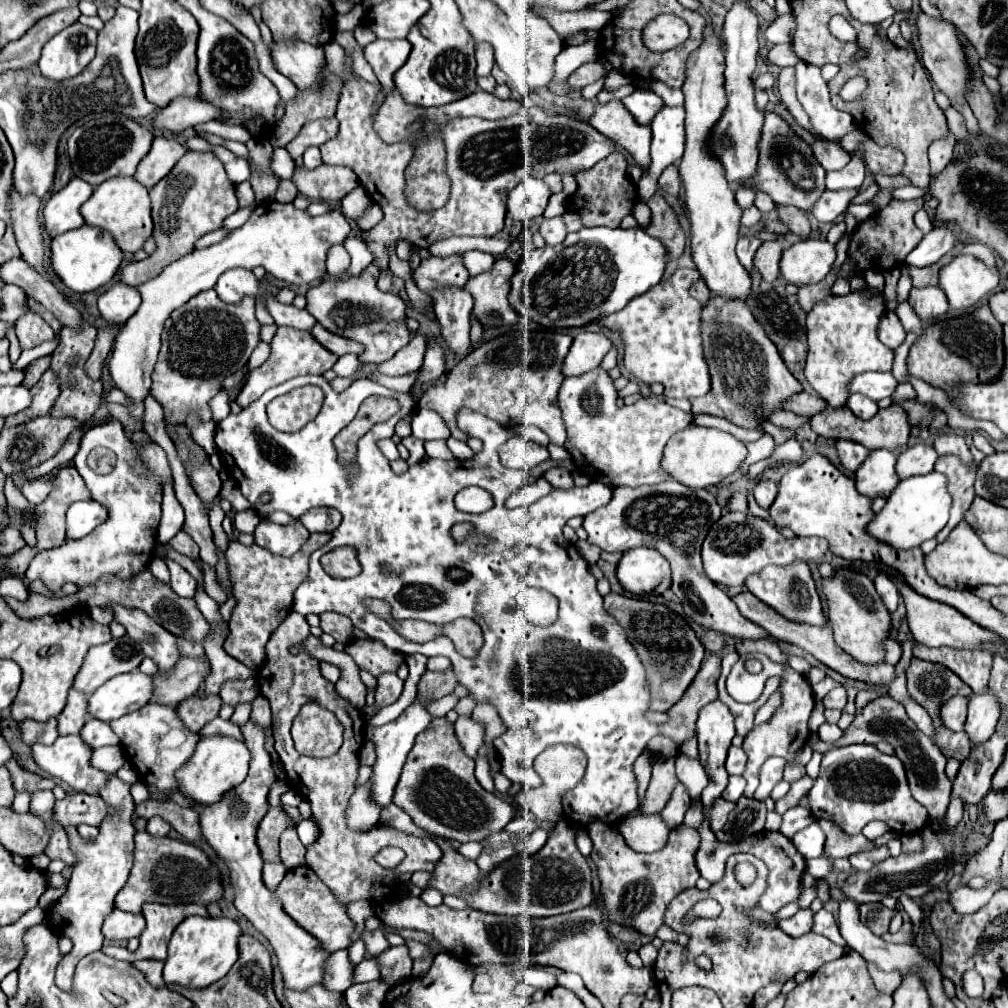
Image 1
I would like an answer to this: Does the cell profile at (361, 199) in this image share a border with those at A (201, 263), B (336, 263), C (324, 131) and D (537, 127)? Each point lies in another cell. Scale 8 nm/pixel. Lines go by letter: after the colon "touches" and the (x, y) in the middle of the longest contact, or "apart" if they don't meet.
A: touches (345, 216)
B: apart
C: apart
D: touches (366, 191)

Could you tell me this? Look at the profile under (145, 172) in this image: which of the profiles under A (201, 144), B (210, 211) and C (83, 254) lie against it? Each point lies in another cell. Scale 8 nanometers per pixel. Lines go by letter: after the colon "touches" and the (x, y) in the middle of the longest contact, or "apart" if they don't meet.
A: touches (186, 144)
B: touches (168, 172)
C: apart

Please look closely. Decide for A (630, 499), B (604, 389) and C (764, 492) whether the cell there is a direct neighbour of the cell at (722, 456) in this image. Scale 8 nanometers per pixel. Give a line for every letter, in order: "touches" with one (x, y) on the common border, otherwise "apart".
A: touches (687, 485)
B: touches (665, 447)
C: apart

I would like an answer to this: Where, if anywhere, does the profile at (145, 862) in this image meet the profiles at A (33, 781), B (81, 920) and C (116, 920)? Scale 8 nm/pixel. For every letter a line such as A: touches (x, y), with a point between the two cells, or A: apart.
A: apart
B: touches (129, 871)
C: touches (127, 911)

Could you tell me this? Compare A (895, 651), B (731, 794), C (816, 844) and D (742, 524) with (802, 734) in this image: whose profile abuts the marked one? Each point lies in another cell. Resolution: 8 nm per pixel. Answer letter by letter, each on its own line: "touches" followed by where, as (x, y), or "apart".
A: apart
B: touches (745, 785)
C: apart
D: apart

